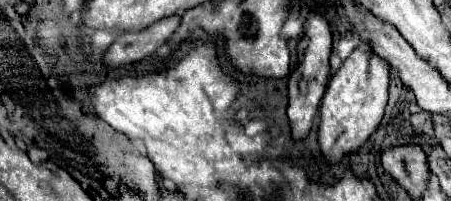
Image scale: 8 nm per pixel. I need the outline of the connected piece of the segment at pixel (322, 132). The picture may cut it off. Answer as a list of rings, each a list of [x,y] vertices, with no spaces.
[[[363,43],[349,55],[341,69],[331,77],[319,111],[319,147],[329,165],[339,163],[345,155],[355,153],[375,133],[383,119],[389,89],[389,65],[373,55]]]

